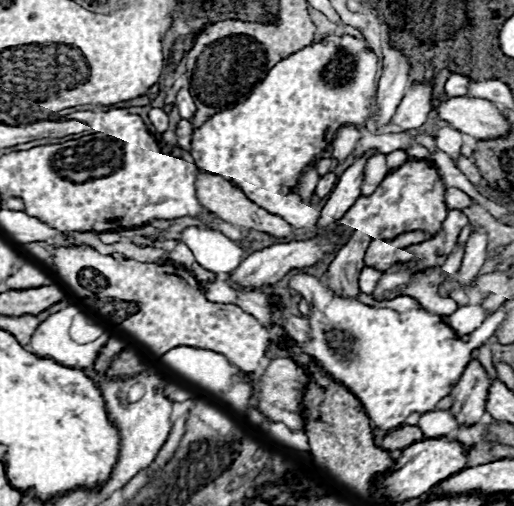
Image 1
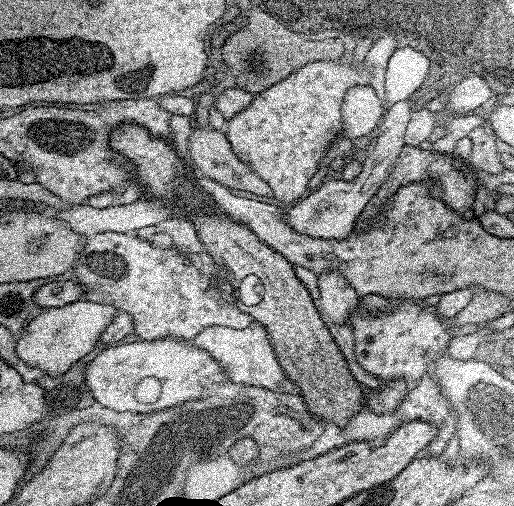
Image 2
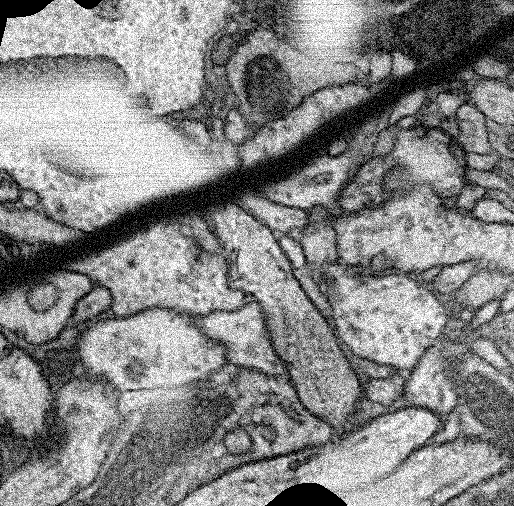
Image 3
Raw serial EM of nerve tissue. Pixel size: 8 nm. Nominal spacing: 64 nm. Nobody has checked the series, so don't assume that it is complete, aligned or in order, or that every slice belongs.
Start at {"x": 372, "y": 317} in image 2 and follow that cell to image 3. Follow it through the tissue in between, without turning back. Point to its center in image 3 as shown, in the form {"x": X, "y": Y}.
{"x": 382, "y": 318}

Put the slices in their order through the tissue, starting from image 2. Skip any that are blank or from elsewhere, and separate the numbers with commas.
2, 3, 1

